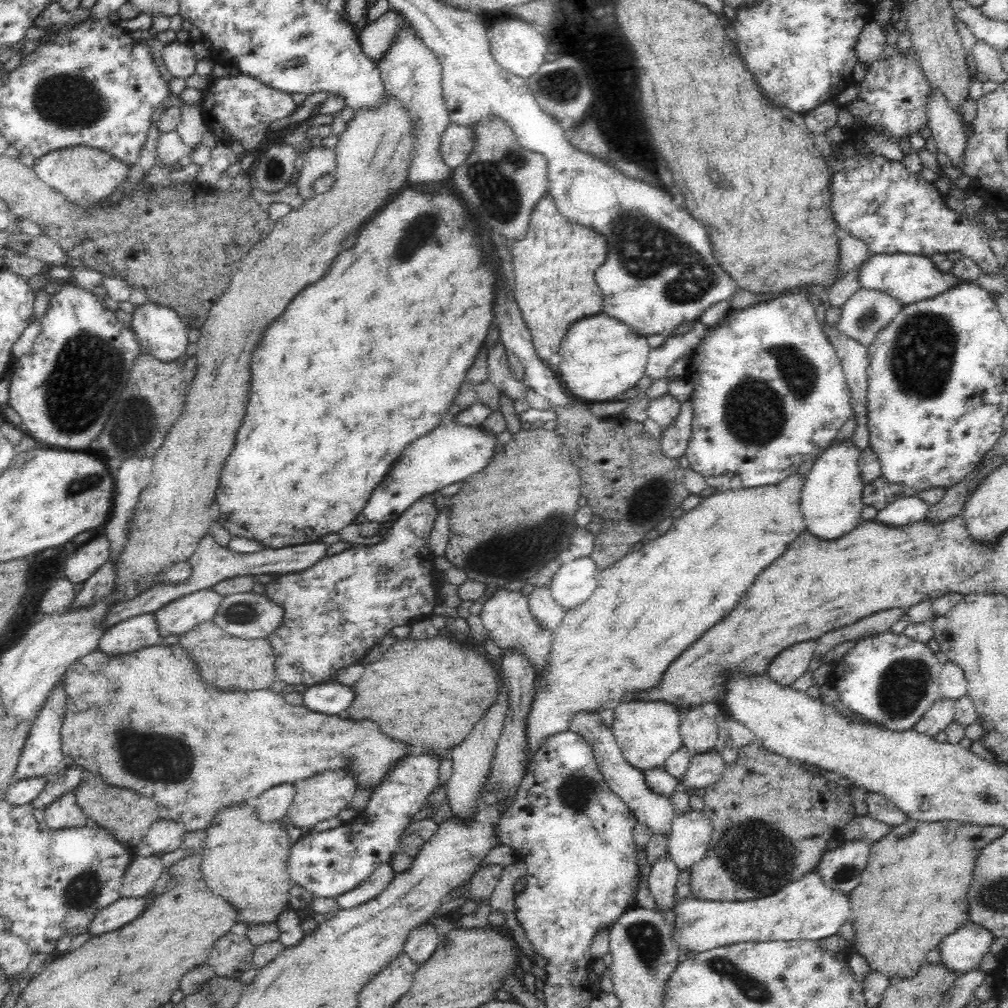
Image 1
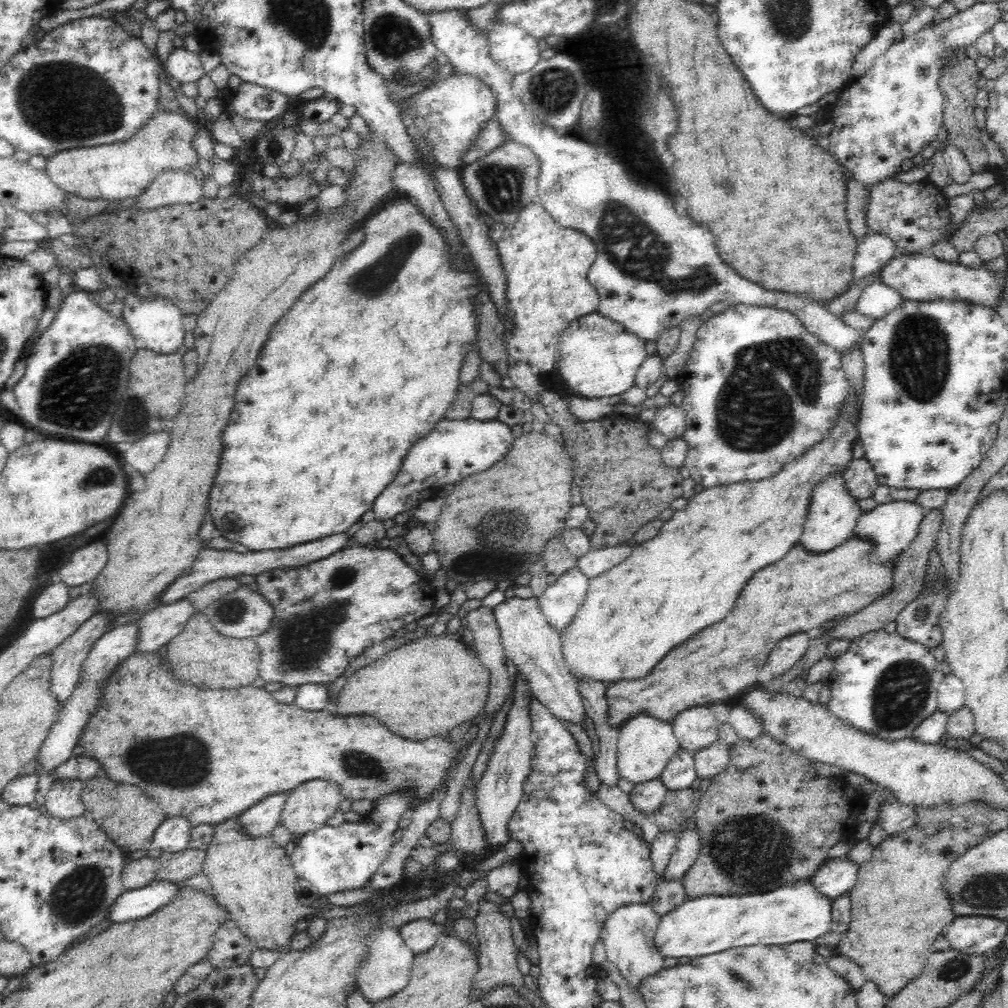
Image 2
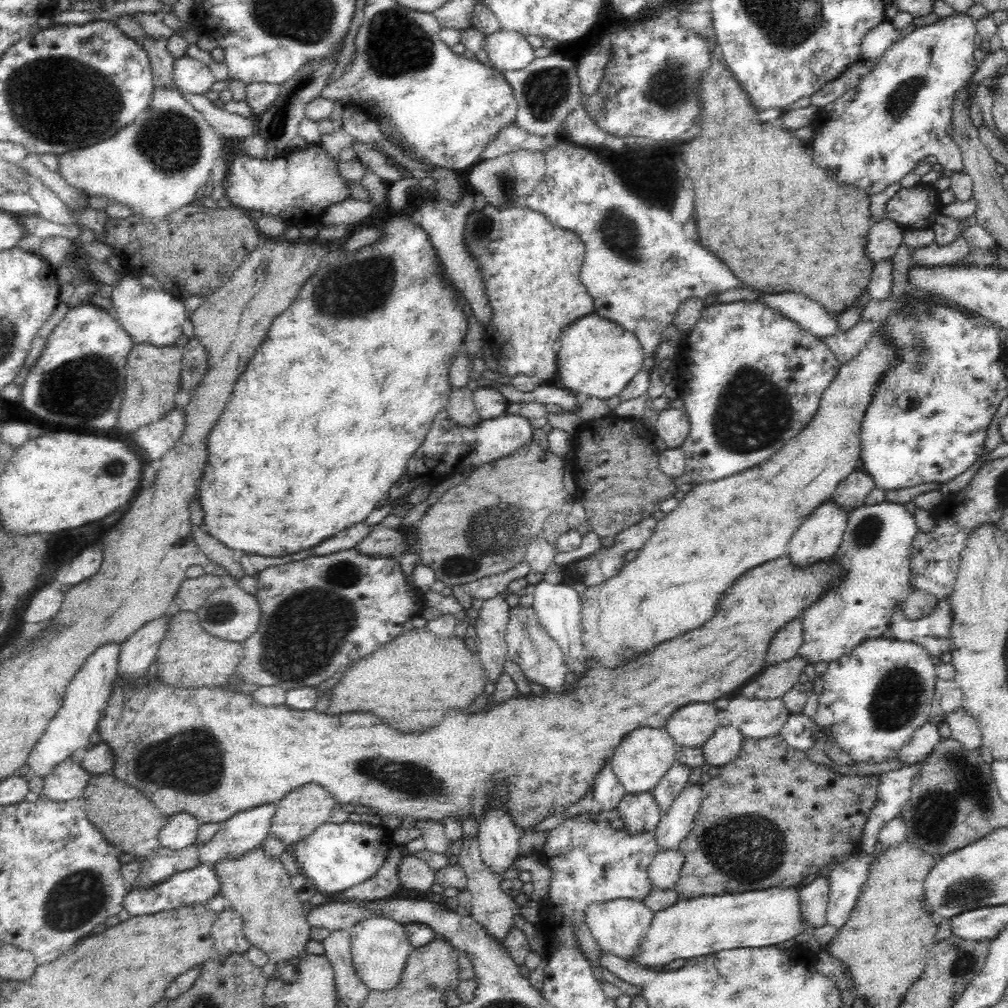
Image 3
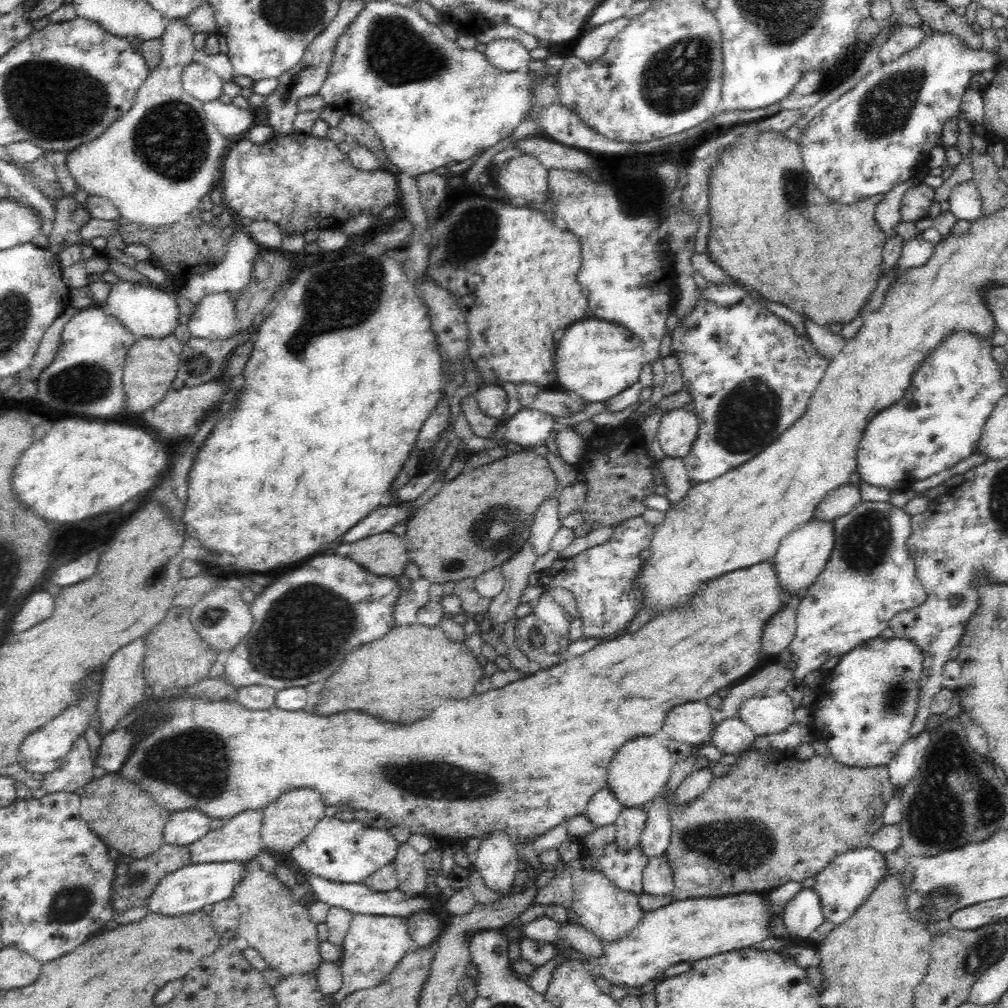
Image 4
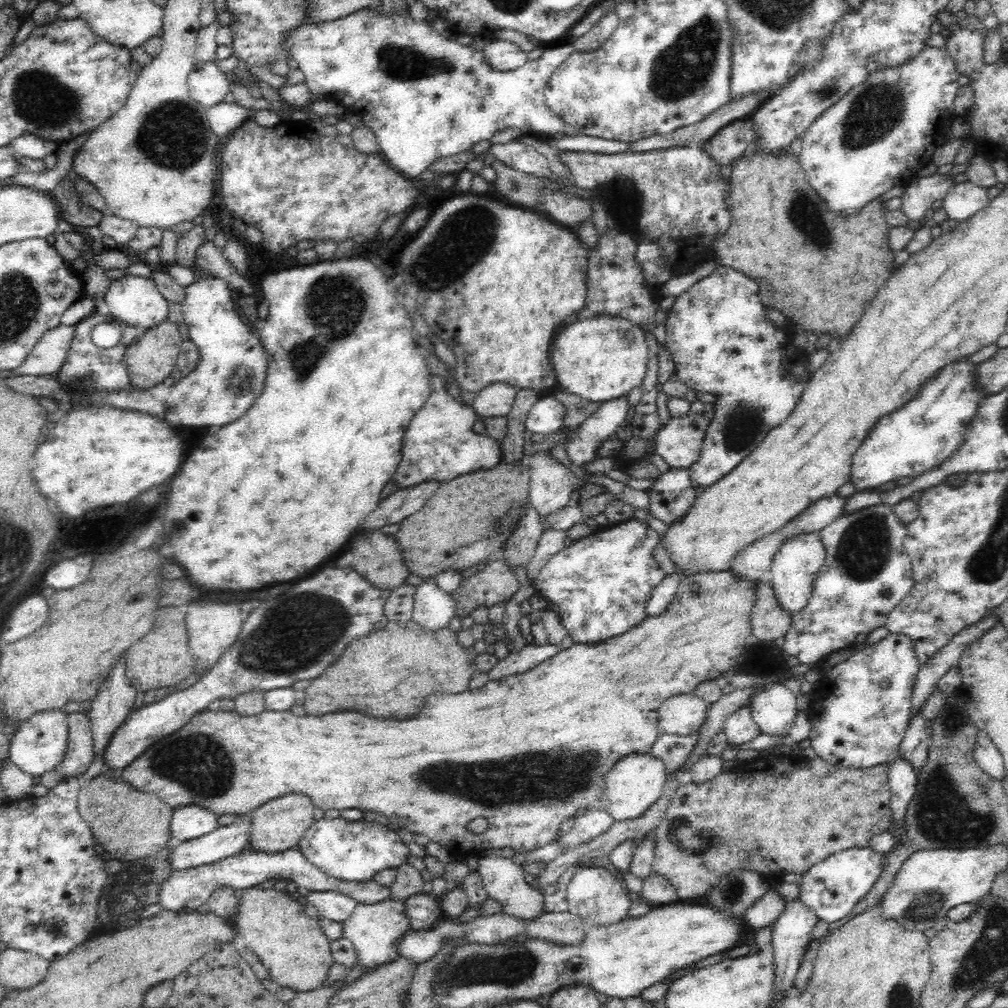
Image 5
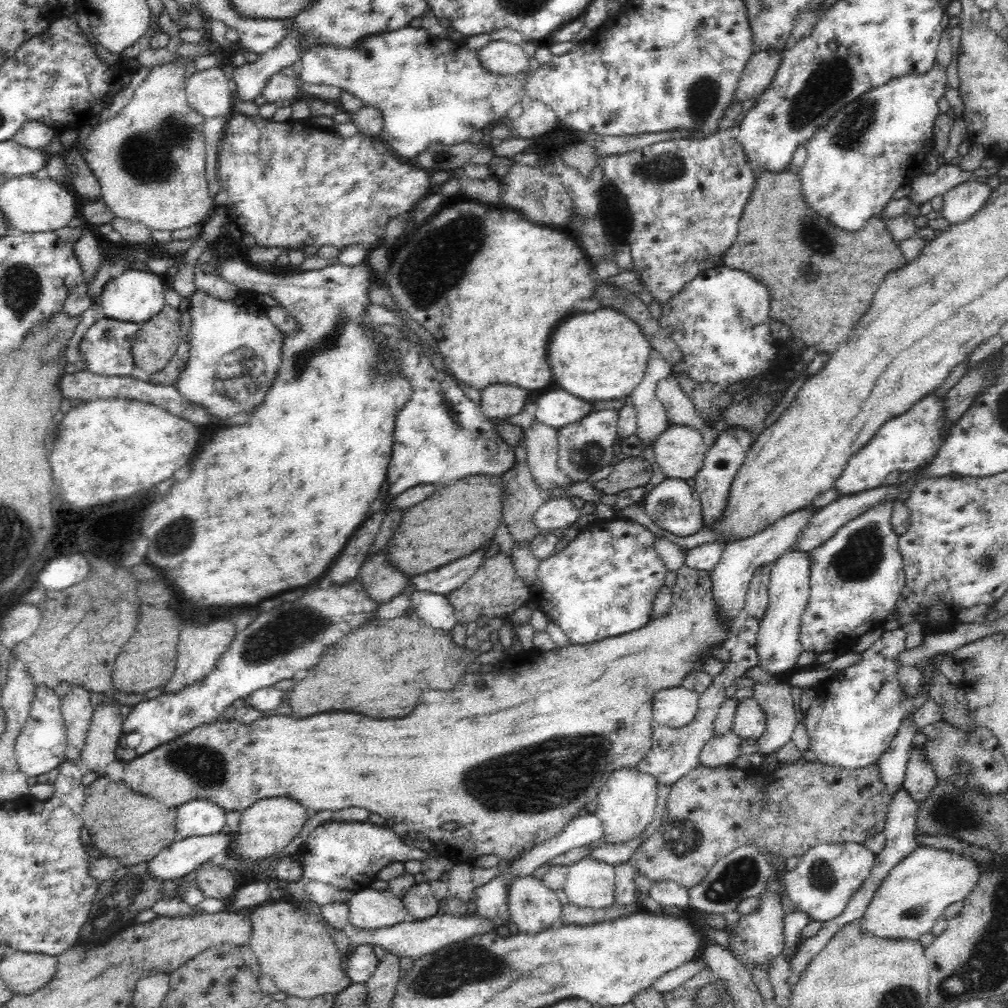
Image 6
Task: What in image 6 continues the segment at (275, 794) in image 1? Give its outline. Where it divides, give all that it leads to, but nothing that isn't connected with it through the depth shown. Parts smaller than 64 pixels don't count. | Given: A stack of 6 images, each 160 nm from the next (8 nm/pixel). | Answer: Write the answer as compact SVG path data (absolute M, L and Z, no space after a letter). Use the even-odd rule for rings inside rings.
M229 831L208 836L178 839L148 861L148 871L161 881L175 880L192 874L202 862L221 859L230 852Z

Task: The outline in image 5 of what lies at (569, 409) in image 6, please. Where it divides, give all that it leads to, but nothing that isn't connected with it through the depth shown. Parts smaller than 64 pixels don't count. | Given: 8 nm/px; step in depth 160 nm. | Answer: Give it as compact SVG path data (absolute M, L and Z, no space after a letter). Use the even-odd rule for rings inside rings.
M553 395L540 398L530 409L525 420L527 433L554 434L563 428L564 405Z

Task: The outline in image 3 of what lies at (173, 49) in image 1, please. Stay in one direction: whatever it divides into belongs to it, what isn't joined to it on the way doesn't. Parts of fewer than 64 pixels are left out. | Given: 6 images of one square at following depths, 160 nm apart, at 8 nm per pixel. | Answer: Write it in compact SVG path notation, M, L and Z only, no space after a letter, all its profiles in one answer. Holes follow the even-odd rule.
M187 54L174 61L173 79L178 90L199 95L210 91L216 81L210 67Z

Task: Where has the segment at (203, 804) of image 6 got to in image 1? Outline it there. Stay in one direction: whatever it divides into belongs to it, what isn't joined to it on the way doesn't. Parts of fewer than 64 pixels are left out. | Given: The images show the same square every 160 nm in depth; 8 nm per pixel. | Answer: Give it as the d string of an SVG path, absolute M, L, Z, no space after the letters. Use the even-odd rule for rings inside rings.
M161 818L148 829L144 840L156 852L172 852L182 844L186 831L183 823L170 822Z

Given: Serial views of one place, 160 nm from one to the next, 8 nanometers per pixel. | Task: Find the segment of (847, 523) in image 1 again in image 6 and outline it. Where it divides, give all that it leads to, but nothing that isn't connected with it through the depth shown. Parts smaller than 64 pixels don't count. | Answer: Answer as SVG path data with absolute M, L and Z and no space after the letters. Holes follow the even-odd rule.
M796 549L784 552L773 562L769 578L769 604L764 618L759 621L755 649L758 651L761 669L781 679L797 672L802 654L799 639L801 616L810 596L810 553Z

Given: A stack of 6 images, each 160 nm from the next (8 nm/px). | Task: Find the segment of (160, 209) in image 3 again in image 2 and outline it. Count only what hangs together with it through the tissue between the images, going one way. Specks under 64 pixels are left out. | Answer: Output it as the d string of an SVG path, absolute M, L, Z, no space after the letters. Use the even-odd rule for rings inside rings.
M183 110L157 111L130 140L116 144L94 147L78 147L47 157L44 172L64 193L86 200L98 198L114 201L142 195L158 174L176 170L191 174L190 169L198 165L193 138L195 132L208 127L202 120L192 120Z

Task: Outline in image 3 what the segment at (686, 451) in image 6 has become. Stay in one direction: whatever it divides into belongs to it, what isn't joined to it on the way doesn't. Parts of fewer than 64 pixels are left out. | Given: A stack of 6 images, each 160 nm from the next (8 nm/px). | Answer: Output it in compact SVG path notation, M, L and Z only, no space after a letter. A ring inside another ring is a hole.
M670 407L659 411L655 431L657 437L666 444L667 449L681 447L690 432L687 412Z

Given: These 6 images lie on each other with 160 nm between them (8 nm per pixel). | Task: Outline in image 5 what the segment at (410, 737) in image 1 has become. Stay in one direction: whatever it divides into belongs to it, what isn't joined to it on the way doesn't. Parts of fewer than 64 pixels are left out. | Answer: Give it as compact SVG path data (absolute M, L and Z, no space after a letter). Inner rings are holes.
M412 620L403 623L388 622L381 629L352 641L346 652L320 678L314 678L306 688L304 710L310 716L322 716L338 710L358 710L374 718L412 718L426 704L432 692L458 694L468 690L468 682L475 672L477 654L466 646L458 634L446 627L437 631L426 630Z

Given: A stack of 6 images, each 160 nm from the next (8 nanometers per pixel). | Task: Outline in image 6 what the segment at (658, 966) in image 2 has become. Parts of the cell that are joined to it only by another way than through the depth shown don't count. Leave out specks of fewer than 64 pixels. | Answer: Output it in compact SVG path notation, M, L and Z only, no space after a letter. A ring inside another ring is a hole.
M585 857L568 865L563 891L569 904L580 908L608 908L614 905L615 866Z

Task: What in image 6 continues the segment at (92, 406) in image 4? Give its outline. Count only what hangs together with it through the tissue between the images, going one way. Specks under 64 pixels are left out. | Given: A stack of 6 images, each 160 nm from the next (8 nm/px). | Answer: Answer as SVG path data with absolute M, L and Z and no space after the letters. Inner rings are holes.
M108 317L93 323L86 330L78 348L86 361L86 371L98 376L130 376L135 366L131 353L132 343L140 327L141 323L122 322Z

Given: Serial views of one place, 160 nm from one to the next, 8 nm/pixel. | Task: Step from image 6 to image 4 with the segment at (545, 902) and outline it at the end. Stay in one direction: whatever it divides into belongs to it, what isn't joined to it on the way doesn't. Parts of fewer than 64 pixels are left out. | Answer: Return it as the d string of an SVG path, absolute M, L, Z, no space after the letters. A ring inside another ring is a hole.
M502 831L485 836L473 856L475 868L488 888L508 892L518 872L518 846Z

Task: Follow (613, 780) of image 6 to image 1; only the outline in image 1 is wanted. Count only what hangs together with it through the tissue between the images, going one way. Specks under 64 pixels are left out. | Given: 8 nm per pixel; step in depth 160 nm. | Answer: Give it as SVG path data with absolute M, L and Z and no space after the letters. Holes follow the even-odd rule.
M627 700L616 708L611 730L626 762L644 772L663 767L667 758L683 745L682 735L679 733L683 718L684 714L679 708L666 701Z

